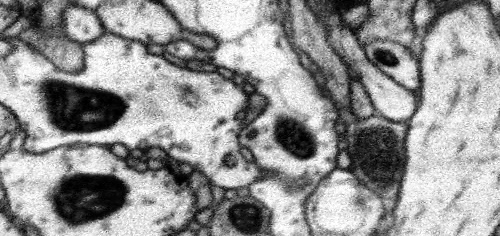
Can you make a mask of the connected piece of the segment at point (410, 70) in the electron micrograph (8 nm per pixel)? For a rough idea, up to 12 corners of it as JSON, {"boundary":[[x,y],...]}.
{"boundary":[[371,40],[366,56],[408,90],[421,83],[418,61],[392,40]]}

